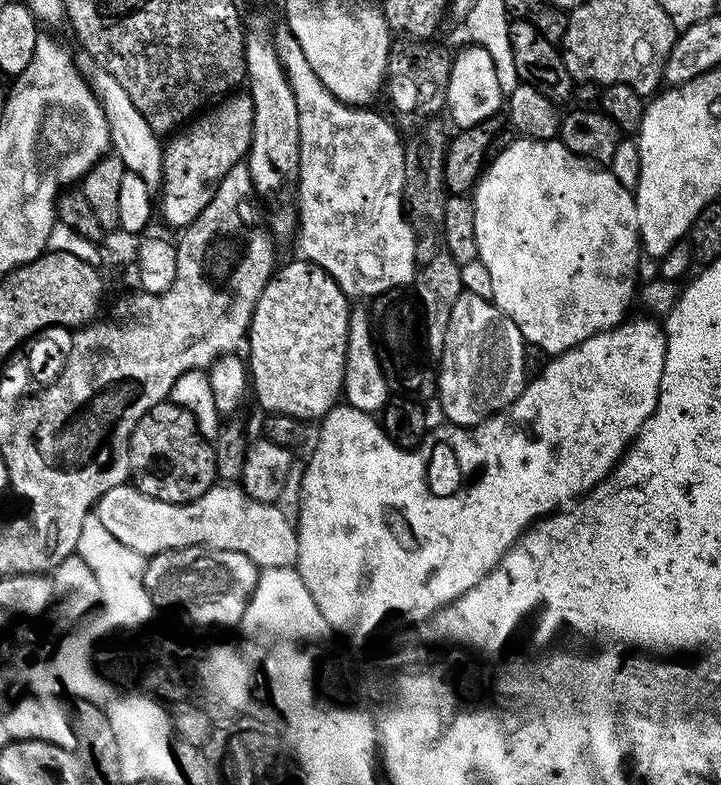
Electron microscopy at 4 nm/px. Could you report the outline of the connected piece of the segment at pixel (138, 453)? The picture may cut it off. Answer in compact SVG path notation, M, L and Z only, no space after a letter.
M165 402L149 410L136 424L130 442L135 487L150 494L150 498L171 504L188 504L202 498L217 483L218 452L200 432L202 425L182 406Z

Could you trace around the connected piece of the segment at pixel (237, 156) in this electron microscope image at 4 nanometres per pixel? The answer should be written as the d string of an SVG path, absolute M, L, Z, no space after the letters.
M248 94L229 95L215 106L201 111L183 130L163 145L164 193L158 198L158 208L164 211L164 220L175 230L188 227L214 198L223 176L247 157L254 130L254 102Z

